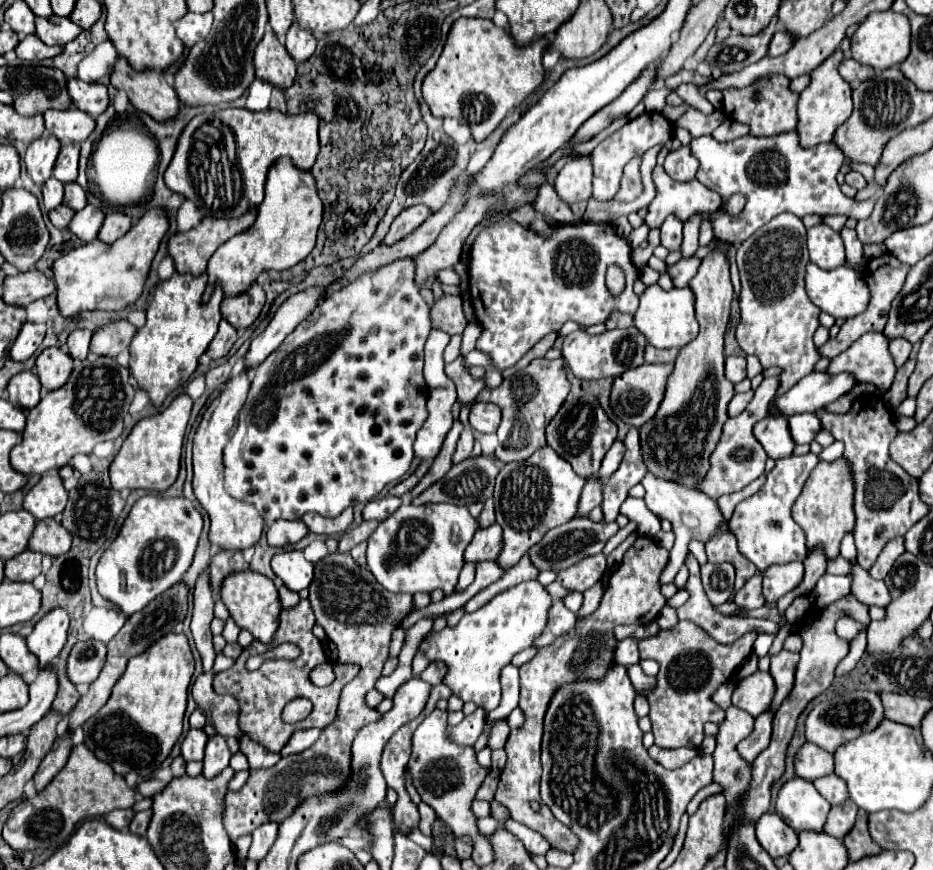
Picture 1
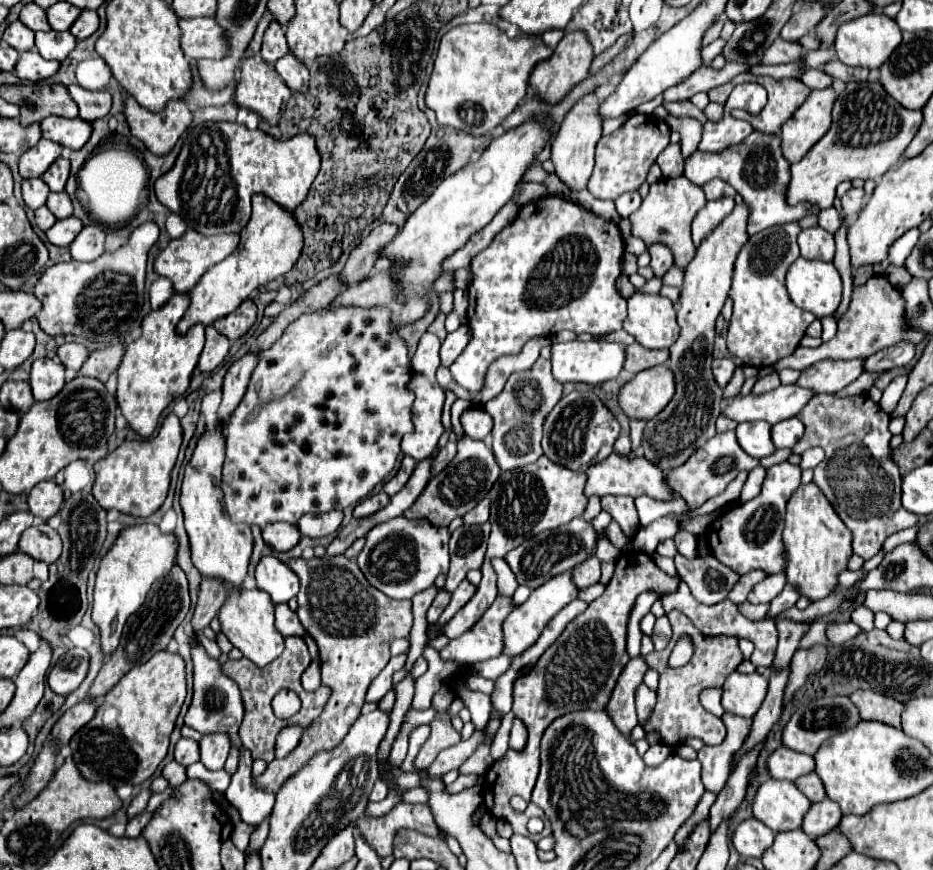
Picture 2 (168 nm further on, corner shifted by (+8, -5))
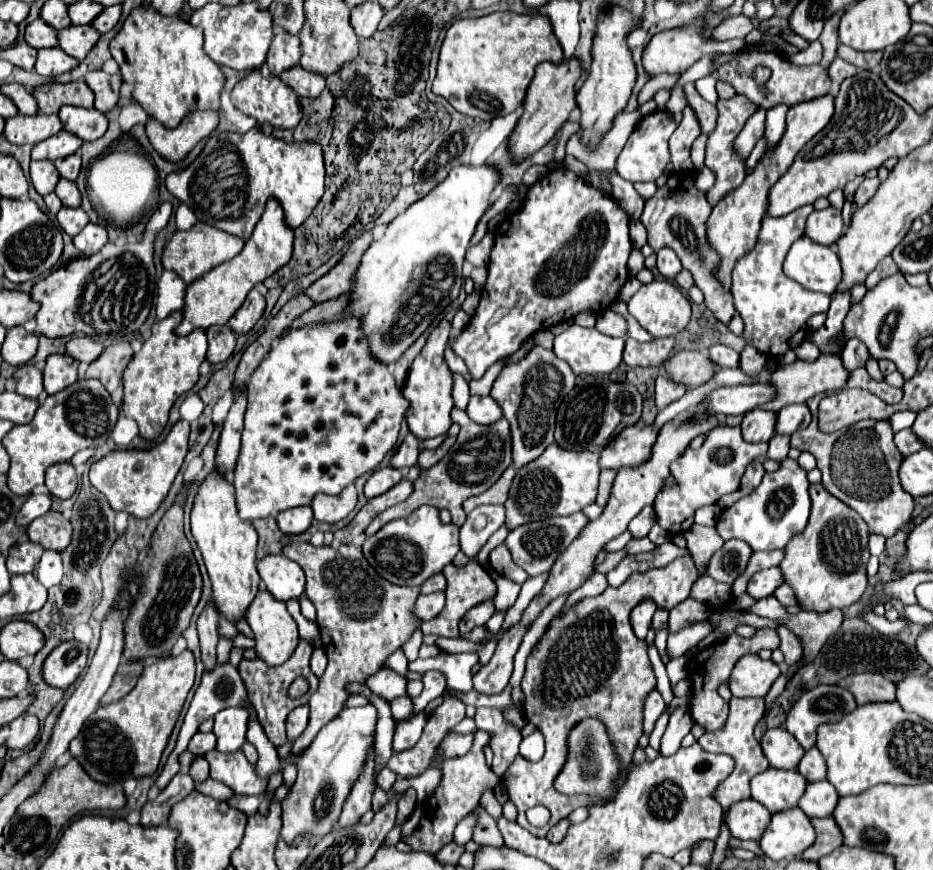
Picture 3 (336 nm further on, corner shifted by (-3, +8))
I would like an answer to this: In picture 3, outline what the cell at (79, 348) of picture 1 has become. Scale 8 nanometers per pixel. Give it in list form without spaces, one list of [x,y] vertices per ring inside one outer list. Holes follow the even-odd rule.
[[[73,336],[73,338],[67,342],[67,352],[69,352],[77,362],[89,364],[89,362],[93,362],[93,360],[103,352],[103,346],[101,346],[99,342],[95,342],[93,338],[89,338],[89,336]]]

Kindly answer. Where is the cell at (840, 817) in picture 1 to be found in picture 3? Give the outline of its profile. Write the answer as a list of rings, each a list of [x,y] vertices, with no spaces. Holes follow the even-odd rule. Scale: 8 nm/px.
[[[823,780],[823,782],[807,784],[807,790],[799,800],[799,808],[809,818],[825,818],[833,814],[837,802],[839,802],[839,794],[835,792],[835,786]]]

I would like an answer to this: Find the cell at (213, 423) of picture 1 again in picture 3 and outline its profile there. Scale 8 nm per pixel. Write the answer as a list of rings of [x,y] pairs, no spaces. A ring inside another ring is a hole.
[[[217,468],[199,484],[195,494],[191,510],[191,534],[203,554],[213,584],[213,602],[217,610],[223,612],[231,622],[243,618],[243,612],[253,602],[261,584],[255,556],[257,532],[249,520],[239,520],[235,488]]]

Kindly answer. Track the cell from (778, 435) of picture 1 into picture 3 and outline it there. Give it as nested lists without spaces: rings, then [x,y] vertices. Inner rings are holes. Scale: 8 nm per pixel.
[[[755,408],[743,416],[741,430],[747,442],[769,442],[775,434],[775,412]]]

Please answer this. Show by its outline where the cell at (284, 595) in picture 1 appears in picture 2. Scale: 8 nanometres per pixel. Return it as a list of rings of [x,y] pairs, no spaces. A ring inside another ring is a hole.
[[[284,603],[284,605],[278,605],[276,607],[276,629],[284,635],[284,637],[304,637],[304,627],[300,625],[298,617],[294,611],[290,611],[290,607]]]

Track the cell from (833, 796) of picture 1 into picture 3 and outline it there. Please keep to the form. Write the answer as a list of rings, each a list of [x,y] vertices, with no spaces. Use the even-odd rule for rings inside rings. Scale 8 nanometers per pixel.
[[[817,748],[805,752],[797,770],[807,778],[807,782],[819,782],[827,778],[827,764],[823,764],[823,756]]]

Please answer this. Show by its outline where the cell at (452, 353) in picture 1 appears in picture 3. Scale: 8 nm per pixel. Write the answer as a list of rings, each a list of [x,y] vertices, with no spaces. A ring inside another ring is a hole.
[[[455,372],[453,378],[455,378],[455,388],[453,388],[453,400],[455,400],[455,406],[465,408],[467,402],[469,402],[469,386],[467,386],[467,380],[465,380],[459,372]]]

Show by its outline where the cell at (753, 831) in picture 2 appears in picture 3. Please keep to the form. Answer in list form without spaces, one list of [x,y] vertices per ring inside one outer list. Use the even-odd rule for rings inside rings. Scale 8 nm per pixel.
[[[751,798],[743,802],[735,802],[725,814],[727,814],[725,820],[731,830],[731,836],[741,840],[759,840],[763,828],[767,828],[771,820],[767,808],[763,808],[757,800]]]

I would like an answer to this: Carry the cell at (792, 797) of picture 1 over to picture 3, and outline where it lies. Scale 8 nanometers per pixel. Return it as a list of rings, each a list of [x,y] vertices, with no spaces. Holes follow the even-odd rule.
[[[767,768],[751,780],[751,798],[761,802],[769,812],[797,808],[807,788],[807,780],[797,770]]]

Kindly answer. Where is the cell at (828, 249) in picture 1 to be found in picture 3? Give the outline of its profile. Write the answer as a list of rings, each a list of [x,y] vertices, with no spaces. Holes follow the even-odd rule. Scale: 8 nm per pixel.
[[[827,208],[827,210],[819,210],[819,212],[815,210],[807,218],[805,236],[815,240],[817,244],[833,246],[841,234],[843,234],[841,210],[835,210],[835,208]]]

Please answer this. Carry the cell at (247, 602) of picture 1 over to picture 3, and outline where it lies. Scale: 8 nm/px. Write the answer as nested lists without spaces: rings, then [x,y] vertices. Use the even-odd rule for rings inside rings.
[[[261,586],[261,590],[257,592],[255,600],[251,602],[251,608],[247,608],[247,616],[245,616],[247,624],[253,630],[253,638],[255,638],[255,652],[261,660],[265,660],[269,666],[279,666],[283,664],[291,652],[295,650],[297,642],[299,642],[299,634],[297,634],[297,624],[291,618],[291,614],[285,608],[285,602],[275,600],[267,588]]]

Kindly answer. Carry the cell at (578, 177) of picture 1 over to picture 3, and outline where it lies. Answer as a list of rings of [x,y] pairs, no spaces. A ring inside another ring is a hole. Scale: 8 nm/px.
[[[621,8],[607,10],[605,18],[599,20],[595,42],[593,42],[591,74],[577,92],[577,106],[581,110],[579,138],[589,148],[595,148],[599,144],[599,140],[603,140],[603,136],[609,132],[615,116],[619,112],[623,112],[623,108],[627,106],[627,100],[631,96],[631,90],[633,90],[633,84],[637,78],[635,64],[633,64],[631,52],[625,42],[627,34],[631,32],[631,26],[633,26],[633,16]]]

